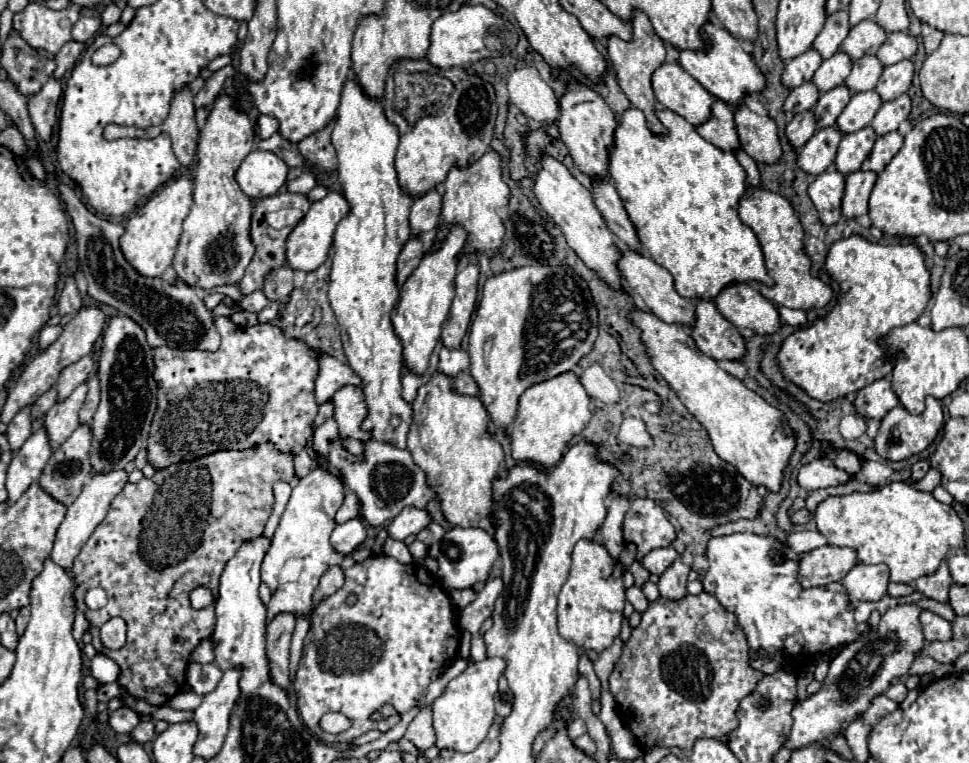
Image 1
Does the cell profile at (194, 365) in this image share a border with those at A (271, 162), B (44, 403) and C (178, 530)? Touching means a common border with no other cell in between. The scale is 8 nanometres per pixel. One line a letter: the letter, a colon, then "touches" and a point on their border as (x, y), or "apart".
A: apart
B: apart
C: touches (230, 449)

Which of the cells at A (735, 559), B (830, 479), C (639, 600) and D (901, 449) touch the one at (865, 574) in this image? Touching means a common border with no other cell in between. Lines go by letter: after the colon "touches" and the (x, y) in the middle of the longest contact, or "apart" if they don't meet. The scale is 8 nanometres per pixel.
A: touches (844, 591)
B: apart
C: apart
D: apart

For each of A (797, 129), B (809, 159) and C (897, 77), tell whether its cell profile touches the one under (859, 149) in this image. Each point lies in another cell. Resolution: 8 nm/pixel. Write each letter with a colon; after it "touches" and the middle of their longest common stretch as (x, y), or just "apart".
A: apart
B: touches (836, 150)
C: apart

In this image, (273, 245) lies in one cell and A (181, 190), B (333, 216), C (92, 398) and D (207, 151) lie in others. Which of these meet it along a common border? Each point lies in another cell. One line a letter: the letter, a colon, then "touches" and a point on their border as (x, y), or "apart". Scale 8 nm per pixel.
A: apart
B: touches (284, 245)
C: apart
D: touches (251, 242)

